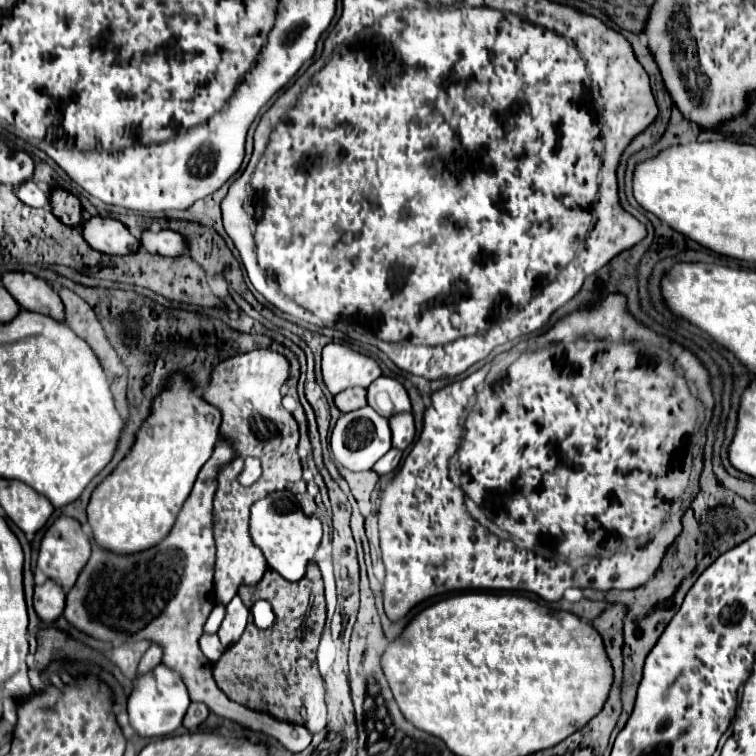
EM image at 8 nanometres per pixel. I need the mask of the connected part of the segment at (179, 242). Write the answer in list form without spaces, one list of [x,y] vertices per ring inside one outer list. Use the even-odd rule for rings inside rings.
[[[144,230],[140,236],[140,246],[152,254],[176,256],[188,252],[184,238],[174,230]]]

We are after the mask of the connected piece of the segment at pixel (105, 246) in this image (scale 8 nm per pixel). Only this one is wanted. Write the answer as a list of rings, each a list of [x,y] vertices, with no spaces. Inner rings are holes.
[[[90,216],[82,222],[82,236],[94,250],[104,254],[128,254],[130,250],[138,250],[138,238],[134,238],[128,228],[114,220],[102,216]]]

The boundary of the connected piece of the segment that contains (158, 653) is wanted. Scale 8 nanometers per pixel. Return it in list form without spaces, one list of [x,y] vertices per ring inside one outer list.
[[[150,644],[150,648],[146,650],[146,654],[140,660],[138,674],[144,674],[144,672],[156,668],[160,662],[162,662],[162,646],[160,644]]]

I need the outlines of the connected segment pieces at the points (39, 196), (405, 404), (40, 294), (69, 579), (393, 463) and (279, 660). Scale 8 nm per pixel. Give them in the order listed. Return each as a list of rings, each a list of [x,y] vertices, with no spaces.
[[[26,180],[26,182],[22,182],[20,186],[16,186],[14,188],[14,192],[16,192],[16,196],[24,202],[24,204],[28,204],[28,206],[32,206],[32,208],[48,208],[48,192],[42,192],[34,182],[30,182],[30,180]]]
[[[380,376],[372,386],[368,386],[368,404],[384,418],[412,410],[406,388],[390,376]]]
[[[4,272],[2,284],[16,298],[20,308],[64,320],[64,306],[60,302],[60,296],[42,278],[30,272]]]
[[[70,516],[56,518],[54,524],[46,530],[46,534],[42,538],[42,546],[40,546],[40,554],[38,554],[38,568],[46,574],[46,578],[58,582],[64,588],[64,592],[68,592],[74,586],[74,582],[88,558],[90,558],[90,540],[88,540],[86,530],[80,526],[80,522]]]
[[[390,448],[376,464],[374,464],[374,472],[376,474],[390,474],[390,472],[394,472],[396,468],[398,468],[398,464],[400,464],[400,458],[402,458],[402,452],[400,450],[394,450],[394,448]]]
[[[316,562],[308,564],[304,578],[298,582],[288,582],[278,572],[268,568],[256,588],[242,586],[238,594],[246,608],[252,608],[256,600],[270,602],[276,620],[268,630],[260,630],[250,616],[240,640],[232,644],[214,664],[214,680],[218,688],[238,704],[246,704],[252,710],[270,712],[286,722],[302,724],[312,734],[324,730],[324,680],[318,672],[316,648],[324,628],[326,608],[322,576]]]

